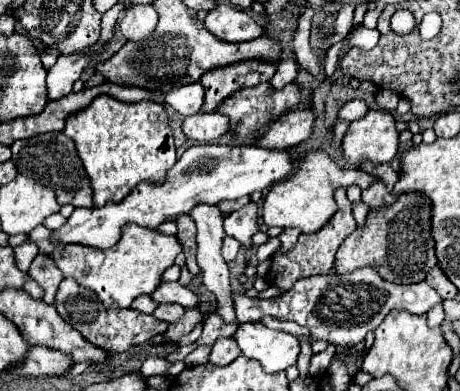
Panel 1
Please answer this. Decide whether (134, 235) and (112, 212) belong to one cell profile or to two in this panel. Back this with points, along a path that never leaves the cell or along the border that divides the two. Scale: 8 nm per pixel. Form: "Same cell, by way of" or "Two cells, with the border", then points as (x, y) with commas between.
Two cells, with the border (69, 245), (77, 244), (96, 247), (97, 249), (108, 249), (120, 241), (122, 228), (130, 222), (147, 229), (157, 230)

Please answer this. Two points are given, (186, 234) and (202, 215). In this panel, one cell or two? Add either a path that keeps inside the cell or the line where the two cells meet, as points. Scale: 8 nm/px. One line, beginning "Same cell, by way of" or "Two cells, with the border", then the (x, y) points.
Two cells, with the border (189, 214), (191, 216), (191, 219), (195, 221), (197, 228), (196, 260), (200, 267), (200, 275)

